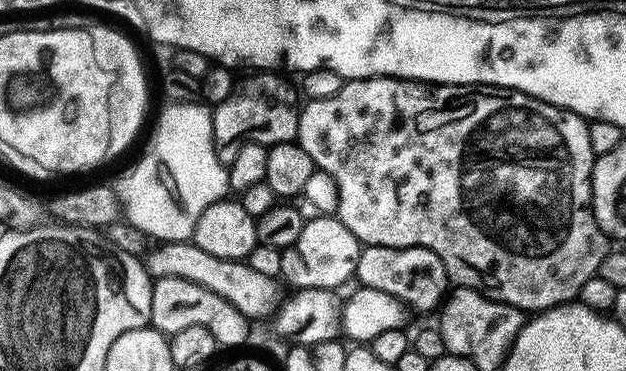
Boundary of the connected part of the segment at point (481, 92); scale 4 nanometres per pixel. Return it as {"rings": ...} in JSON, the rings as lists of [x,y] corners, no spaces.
{"rings":[[[380,76],[377,78],[353,78],[344,81],[337,96],[329,100],[304,101],[299,111],[299,137],[301,148],[309,152],[316,167],[335,182],[338,190],[334,213],[339,222],[353,232],[360,243],[368,246],[396,246],[409,248],[420,246],[437,252],[441,264],[445,264],[448,279],[456,287],[473,289],[494,302],[504,302],[522,312],[542,312],[554,306],[576,301],[579,289],[598,275],[601,260],[609,252],[609,239],[597,224],[595,211],[591,209],[591,169],[597,155],[589,148],[588,123],[571,110],[562,110],[522,94],[510,88],[468,88],[446,84],[428,84],[405,78]]]}

